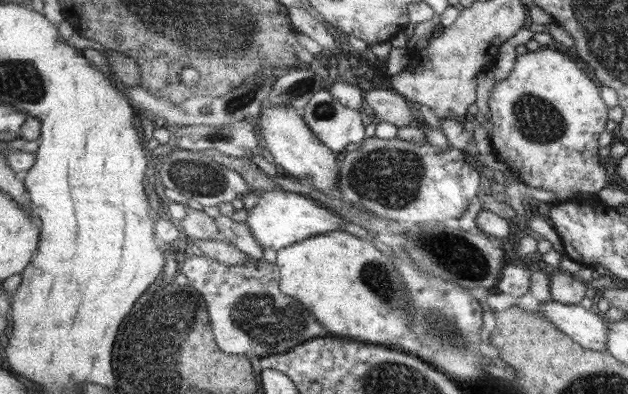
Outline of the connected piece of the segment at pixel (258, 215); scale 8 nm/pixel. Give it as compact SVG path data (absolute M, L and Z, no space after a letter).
M269 190L259 192L259 201L247 211L246 222L265 249L270 248L278 252L304 239L341 231L349 221L311 196L287 190Z

